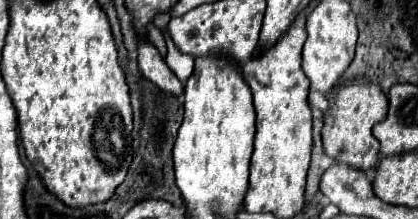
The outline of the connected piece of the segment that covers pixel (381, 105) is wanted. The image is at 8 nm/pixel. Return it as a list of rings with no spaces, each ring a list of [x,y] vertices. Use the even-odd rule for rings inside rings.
[[[351,81],[329,93],[329,111],[325,113],[323,147],[329,157],[347,163],[359,171],[371,171],[379,163],[379,141],[373,135],[373,125],[387,117],[387,97],[375,83]],[[333,119],[333,125],[331,125]]]

